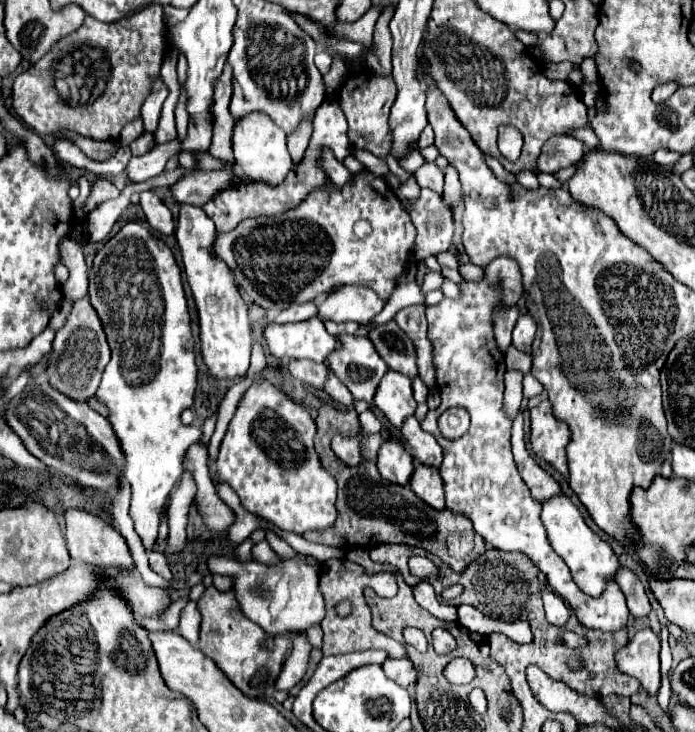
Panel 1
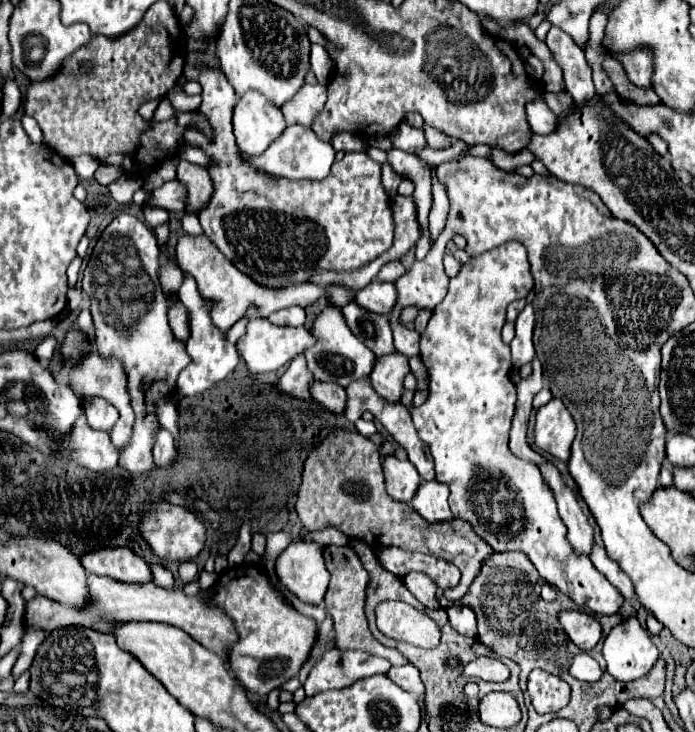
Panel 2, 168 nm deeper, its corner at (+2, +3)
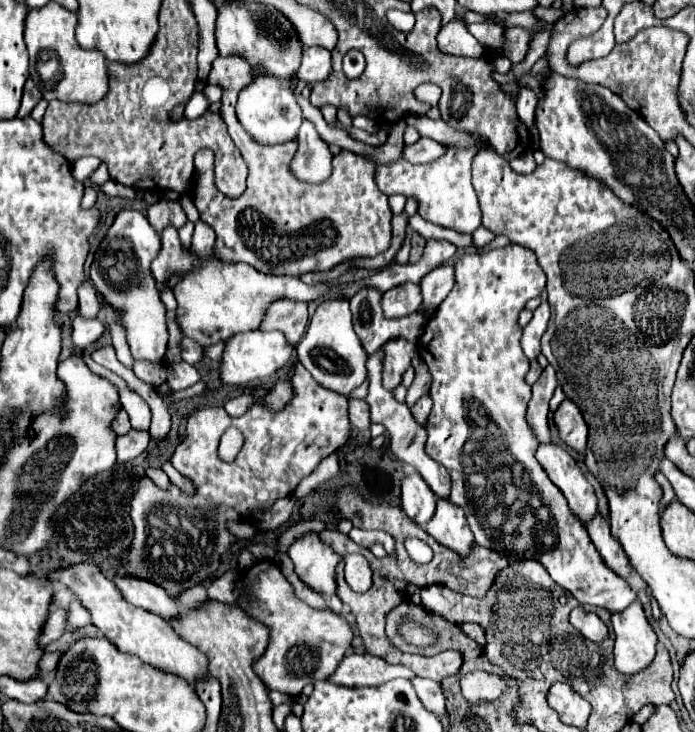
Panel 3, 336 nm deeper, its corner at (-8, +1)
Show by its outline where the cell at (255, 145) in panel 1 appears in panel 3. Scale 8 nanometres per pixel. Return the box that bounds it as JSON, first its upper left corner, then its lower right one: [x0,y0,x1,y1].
[237,74,303,146]

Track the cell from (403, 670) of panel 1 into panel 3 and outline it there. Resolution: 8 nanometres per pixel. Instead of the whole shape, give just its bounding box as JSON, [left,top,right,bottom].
[411,678,445,716]

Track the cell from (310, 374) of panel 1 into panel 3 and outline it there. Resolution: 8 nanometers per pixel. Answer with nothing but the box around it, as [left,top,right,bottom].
[349,398,369,430]

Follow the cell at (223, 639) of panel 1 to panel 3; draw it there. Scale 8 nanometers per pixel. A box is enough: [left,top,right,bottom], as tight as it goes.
[239,560,353,696]

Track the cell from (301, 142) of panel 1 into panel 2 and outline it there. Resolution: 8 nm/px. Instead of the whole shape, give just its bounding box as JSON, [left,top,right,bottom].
[281,84,327,126]

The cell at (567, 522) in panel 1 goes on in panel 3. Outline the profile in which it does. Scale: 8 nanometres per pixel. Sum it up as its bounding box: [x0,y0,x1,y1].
[535,444,597,526]

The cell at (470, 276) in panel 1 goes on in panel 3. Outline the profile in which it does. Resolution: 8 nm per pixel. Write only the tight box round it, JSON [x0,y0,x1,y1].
[419,264,455,310]

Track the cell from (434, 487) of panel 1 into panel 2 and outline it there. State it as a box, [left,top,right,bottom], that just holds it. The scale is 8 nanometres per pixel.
[409,480,453,524]

